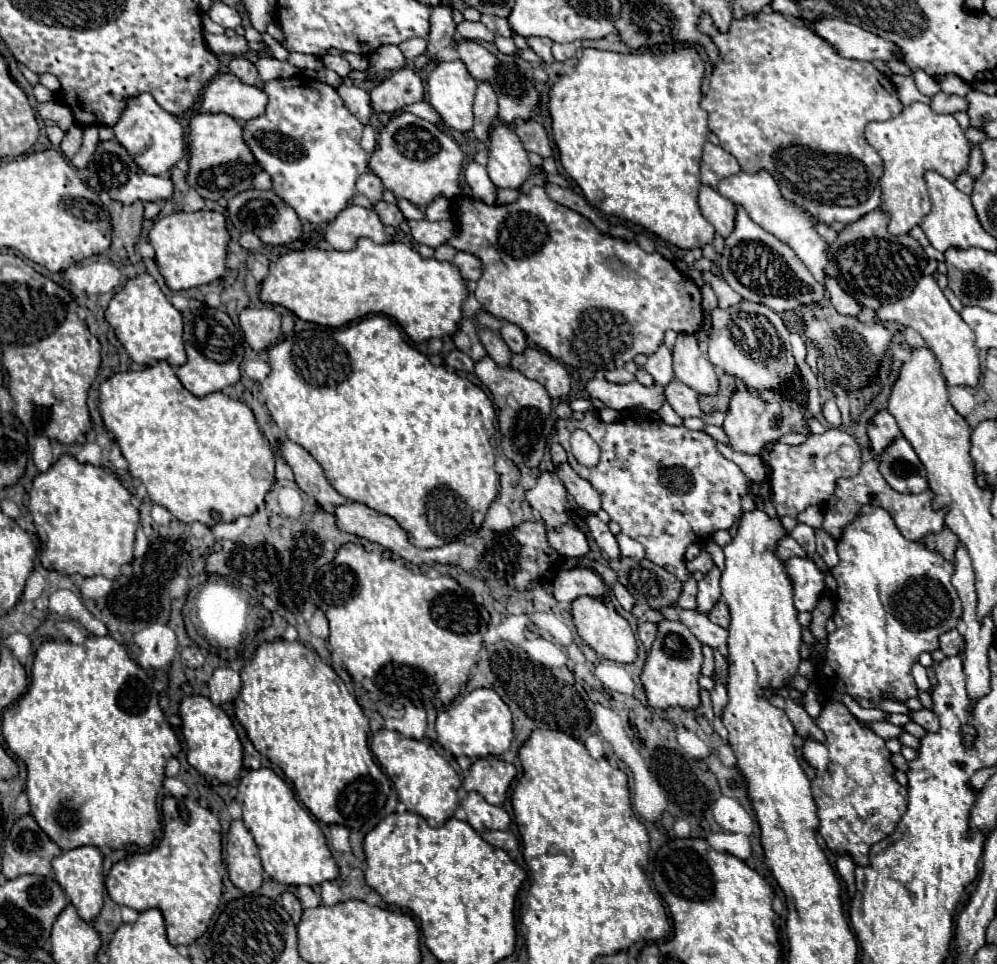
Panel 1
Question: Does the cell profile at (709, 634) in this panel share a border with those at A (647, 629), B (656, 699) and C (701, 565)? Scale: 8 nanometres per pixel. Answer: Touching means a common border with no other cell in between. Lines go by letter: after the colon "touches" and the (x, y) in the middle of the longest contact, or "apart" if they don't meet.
A: apart
B: touches (691, 632)
C: apart

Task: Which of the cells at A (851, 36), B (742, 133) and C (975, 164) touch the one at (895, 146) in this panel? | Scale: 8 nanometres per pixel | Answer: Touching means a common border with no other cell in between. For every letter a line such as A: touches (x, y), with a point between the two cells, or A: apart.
A: apart
B: touches (878, 152)
C: touches (969, 158)

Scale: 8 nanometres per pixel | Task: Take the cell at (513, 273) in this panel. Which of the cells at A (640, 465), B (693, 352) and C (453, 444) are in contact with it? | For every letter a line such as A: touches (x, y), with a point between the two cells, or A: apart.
A: apart
B: touches (686, 333)
C: apart

